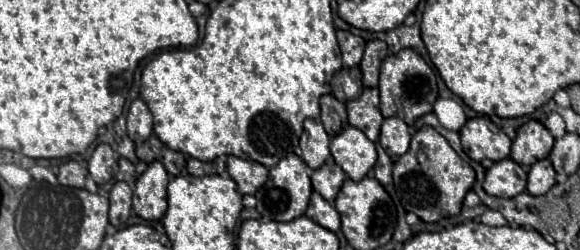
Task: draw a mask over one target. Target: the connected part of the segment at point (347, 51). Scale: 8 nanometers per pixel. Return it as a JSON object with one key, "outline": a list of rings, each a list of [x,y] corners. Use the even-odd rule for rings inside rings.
{"outline":[[[337,30],[337,40],[339,40],[339,48],[341,48],[343,66],[345,68],[359,66],[363,48],[365,48],[365,40],[361,36],[353,36],[351,32],[345,32],[345,30]]]}

